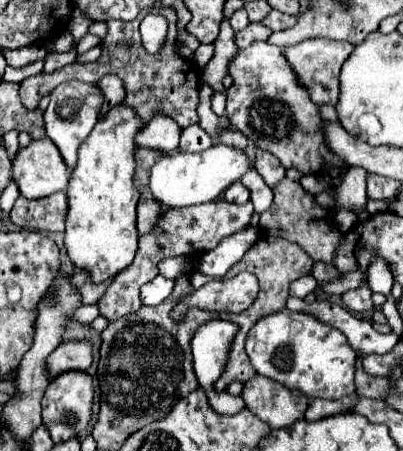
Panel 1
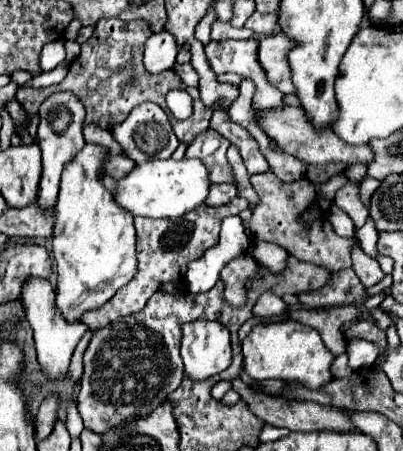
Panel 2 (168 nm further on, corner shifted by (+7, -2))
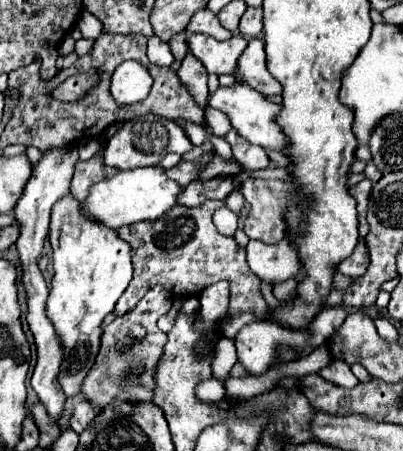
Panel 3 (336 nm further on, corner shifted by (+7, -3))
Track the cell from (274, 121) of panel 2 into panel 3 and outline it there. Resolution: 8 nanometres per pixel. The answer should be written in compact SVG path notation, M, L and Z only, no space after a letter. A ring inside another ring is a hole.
M236 82L236 84L232 84L232 86L218 86L218 90L208 96L208 106L224 112L224 114L228 116L232 128L234 128L242 138L246 138L248 142L258 144L258 146L262 146L262 148L266 148L266 150L284 152L286 140L284 140L282 130L280 130L278 124L274 122L274 116L278 114L280 104L268 102L262 94L258 94L258 92L252 90L250 86Z

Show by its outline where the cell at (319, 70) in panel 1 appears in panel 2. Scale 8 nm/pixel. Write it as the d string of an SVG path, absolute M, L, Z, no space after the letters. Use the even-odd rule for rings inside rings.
M276 33L270 37L260 39L258 61L264 67L268 81L276 85L282 93L294 93L296 87L292 85L292 69L288 65L288 49L294 45L292 39L284 33Z

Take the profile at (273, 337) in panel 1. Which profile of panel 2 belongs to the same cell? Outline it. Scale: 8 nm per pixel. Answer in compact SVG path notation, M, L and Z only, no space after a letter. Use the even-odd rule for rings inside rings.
M298 321L256 325L242 341L242 351L244 351L244 371L256 381L278 377L288 381L300 381L310 389L320 389L322 385L334 379L330 369L336 355L324 345L316 329L306 327Z

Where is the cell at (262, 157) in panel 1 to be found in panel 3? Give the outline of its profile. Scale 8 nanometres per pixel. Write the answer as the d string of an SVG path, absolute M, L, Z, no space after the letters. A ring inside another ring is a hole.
M230 130L224 138L230 142L234 158L244 170L260 170L260 168L266 168L270 164L266 150L262 146L250 144L248 140L240 138L240 134L236 134L236 130Z

